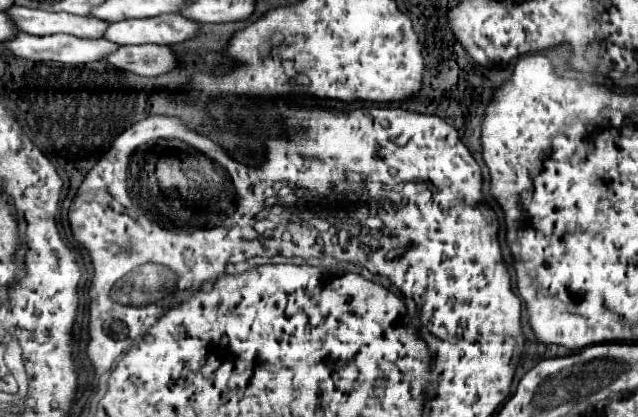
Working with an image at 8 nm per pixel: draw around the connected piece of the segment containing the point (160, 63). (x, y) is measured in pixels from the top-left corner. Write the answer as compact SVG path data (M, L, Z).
M141 44L141 46L121 46L117 52L109 54L107 60L119 70L133 72L139 76L161 76L179 66L177 54L171 46Z

